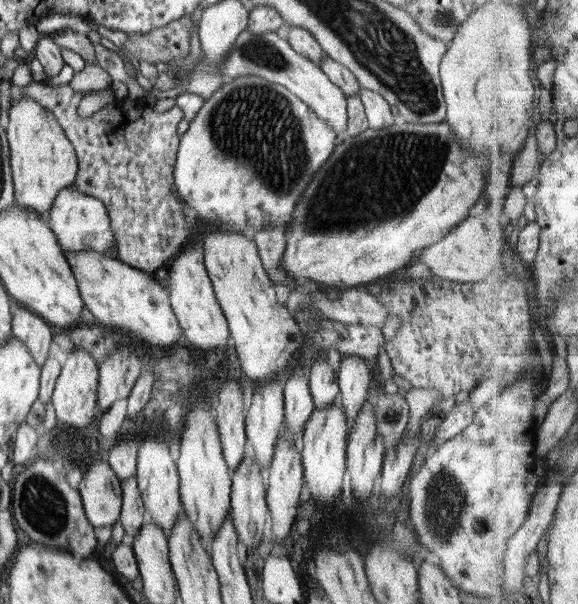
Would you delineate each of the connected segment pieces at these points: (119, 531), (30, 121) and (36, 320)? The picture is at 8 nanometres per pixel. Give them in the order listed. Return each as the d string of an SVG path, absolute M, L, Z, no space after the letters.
M120 519L113 525L112 538L117 542L117 545L113 547L113 560L116 568L118 568L118 572L122 576L126 576L130 582L136 580L140 576L140 572L137 566L135 551L132 548L133 540L128 539L128 536L126 536Z
M32 98L11 102L6 129L10 147L10 166L14 182L14 200L18 206L44 216L51 210L56 195L75 182L78 170L76 150L62 126L44 106Z
M16 306L11 321L11 334L23 343L28 353L41 367L49 356L50 344L52 344L53 335L50 324L27 308Z

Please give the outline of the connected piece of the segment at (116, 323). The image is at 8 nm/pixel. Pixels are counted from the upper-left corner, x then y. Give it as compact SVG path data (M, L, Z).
M66 250L64 255L66 255L66 260L76 278L82 301L99 325L124 330L124 332L128 332L130 342L136 340L139 343L142 340L144 344L152 346L152 348L168 350L179 342L183 336L183 330L172 311L168 290L161 286L159 281L154 280L152 274L132 268L129 264L114 258L113 255L102 254L102 252L94 250L78 250L78 252Z

